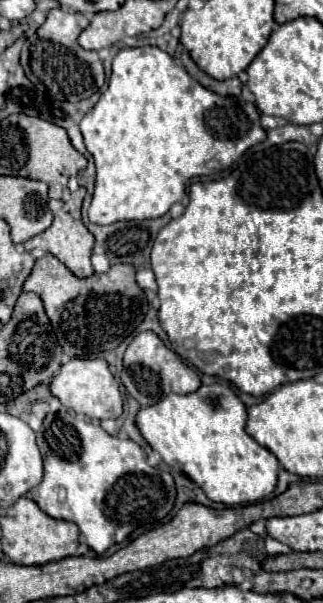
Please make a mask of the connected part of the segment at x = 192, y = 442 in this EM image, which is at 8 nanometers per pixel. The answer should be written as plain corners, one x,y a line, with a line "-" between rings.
201,385
189,395
167,395
153,407
145,407
137,413
137,427
147,443
161,455
167,465
179,465
181,471
199,487
203,493
217,503
225,505
247,505
271,495
277,487
279,461
277,457
261,447
253,437
245,433
247,409
241,399
227,385

